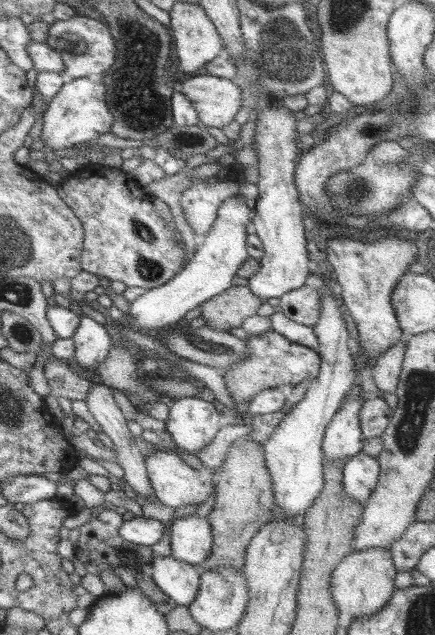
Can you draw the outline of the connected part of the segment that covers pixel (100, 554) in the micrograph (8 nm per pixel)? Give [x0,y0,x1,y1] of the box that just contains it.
[75,510,157,576]

